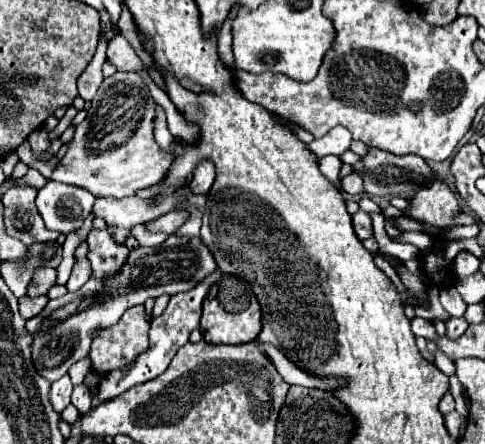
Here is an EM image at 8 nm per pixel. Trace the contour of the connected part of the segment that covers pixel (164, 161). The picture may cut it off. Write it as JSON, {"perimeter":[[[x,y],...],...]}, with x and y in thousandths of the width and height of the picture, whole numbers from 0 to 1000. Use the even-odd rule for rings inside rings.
{"perimeter":[[[235,164],[231,173],[214,178],[202,209],[190,223],[190,241],[181,245],[181,264],[157,286],[153,313],[144,336],[124,363],[124,376],[107,390],[111,408],[161,417],[181,426],[194,444],[264,444],[276,439],[280,426],[301,426],[322,417],[338,394],[342,381],[359,363],[359,327],[351,345],[334,345],[313,304],[313,273],[318,273],[322,232],[313,227],[301,191],[285,173],[285,164]]]}

